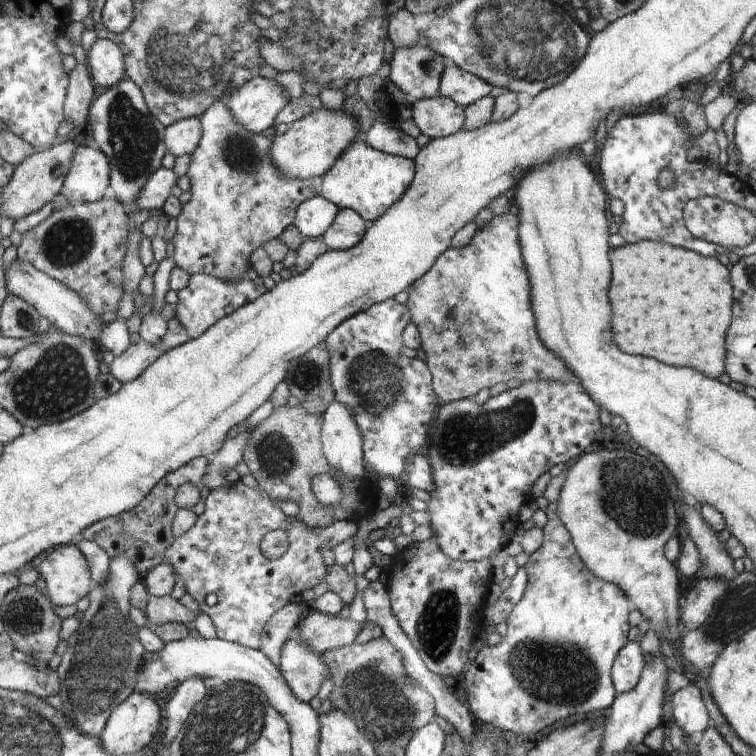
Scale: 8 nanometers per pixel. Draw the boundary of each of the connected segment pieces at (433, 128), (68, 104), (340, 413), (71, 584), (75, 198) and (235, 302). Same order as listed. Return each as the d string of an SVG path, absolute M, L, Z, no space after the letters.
M439 94L431 99L415 101L411 118L420 129L420 132L431 139L447 137L462 130L466 125L466 108L459 105L457 101Z
M78 63L69 72L69 96L65 102L65 115L74 127L88 121L89 108L96 97L92 81L89 69L82 64Z
M334 399L323 412L321 444L329 463L350 478L363 478L365 474L362 458L361 429L355 414L345 404Z
M64 545L48 555L38 567L46 579L50 599L56 605L76 604L90 590L89 561L76 545Z
M81 140L61 194L72 203L91 203L108 194L109 182L108 157L100 149L87 147Z
M250 264L245 276L241 277L237 283L220 280L218 277L204 273L191 275L189 283L177 292L178 303L175 316L188 331L190 339L198 338L198 336L204 335L213 324L224 319L226 315L255 301L260 295L264 295L267 289L264 288L262 279L262 276L254 272Z

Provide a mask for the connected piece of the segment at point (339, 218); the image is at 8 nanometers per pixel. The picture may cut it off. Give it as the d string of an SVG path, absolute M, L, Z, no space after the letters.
M341 209L321 239L329 249L346 250L361 242L368 225L354 209Z

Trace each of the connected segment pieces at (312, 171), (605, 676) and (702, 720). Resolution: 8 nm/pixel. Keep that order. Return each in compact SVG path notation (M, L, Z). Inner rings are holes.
M322 106L288 126L288 130L275 138L271 147L271 161L287 176L318 182L326 172L332 170L346 150L355 142L359 128L354 117L343 109Z
M549 502L547 509L548 522L544 526L543 541L542 544L530 555L528 563L525 564L526 570L529 573L528 586L524 591L523 597L518 603L514 605L510 616L508 616L507 632L502 637L500 643L494 646L490 646L482 643L479 646L479 653L476 660L472 661L470 668L467 669L466 676L463 678L462 685L464 685L468 692L468 702L470 705L469 710L475 721L482 722L484 724L494 725L496 728L503 731L511 730L518 734L519 738L534 739L534 731L540 730L545 726L550 726L554 722L560 722L560 720L566 720L568 716L572 714L587 714L589 717L598 715L598 710L608 709L608 706L614 702L616 698L616 692L614 692L614 684L612 679L612 668L614 662L617 660L617 656L626 646L628 642L628 630L630 630L630 624L628 624L628 614L630 614L630 604L628 604L628 598L622 594L622 588L614 583L602 580L596 576L594 572L590 570L578 556L576 545L573 543L573 539L570 536L569 530L565 527L561 517L558 514L557 502Z
M693 681L671 698L672 714L679 728L688 736L699 736L708 730L709 711L701 696L701 689Z

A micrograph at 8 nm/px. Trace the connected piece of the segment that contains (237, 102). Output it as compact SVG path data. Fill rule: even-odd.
M255 74L243 88L230 90L227 107L250 129L250 132L268 133L275 126L275 116L286 106L288 92L274 79Z

